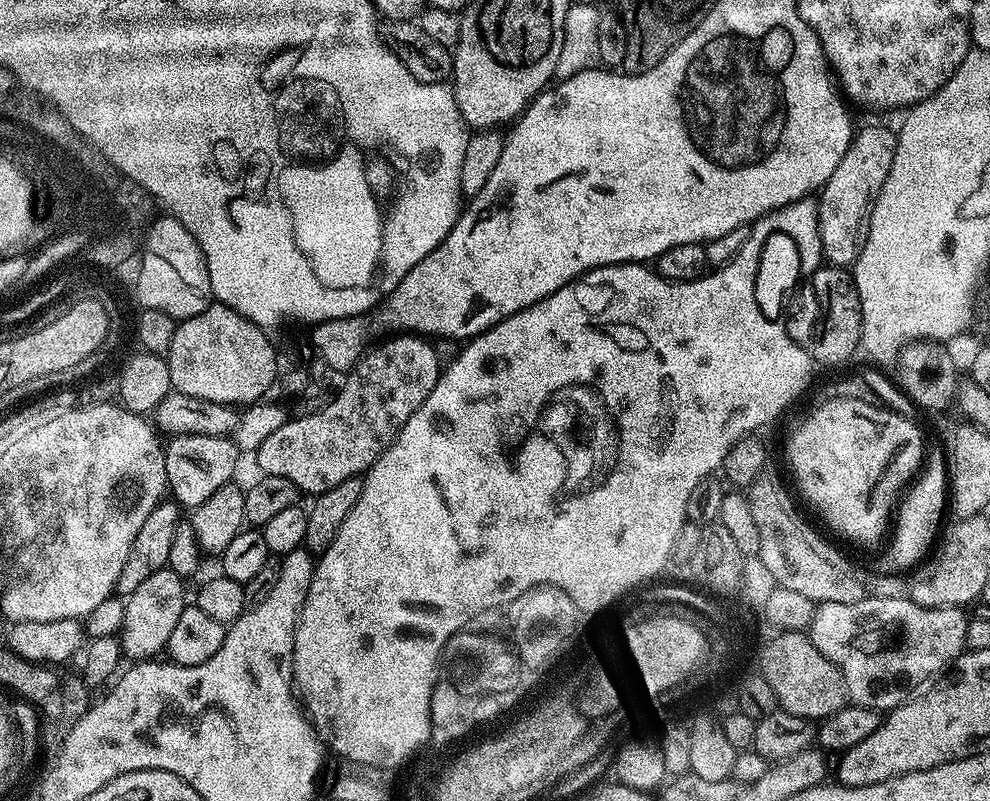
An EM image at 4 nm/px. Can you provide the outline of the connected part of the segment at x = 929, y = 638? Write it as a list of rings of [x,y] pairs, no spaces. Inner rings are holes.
[[[904,594],[871,596],[858,602],[819,601],[810,635],[821,654],[840,669],[847,695],[855,703],[885,704],[885,709],[891,710],[909,690],[943,673],[962,655],[969,617],[964,616],[963,607],[931,608],[915,604]]]

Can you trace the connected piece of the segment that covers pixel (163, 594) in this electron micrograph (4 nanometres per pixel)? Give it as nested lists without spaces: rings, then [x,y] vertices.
[[[161,566],[157,572],[150,571],[135,585],[136,588],[124,600],[124,615],[118,625],[120,648],[136,662],[150,658],[154,652],[163,649],[168,640],[170,630],[176,621],[176,614],[182,607],[180,601],[181,577],[171,568]]]

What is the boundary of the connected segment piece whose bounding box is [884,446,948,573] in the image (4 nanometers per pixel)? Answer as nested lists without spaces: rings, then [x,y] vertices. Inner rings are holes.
[[[937,446],[937,448],[929,447],[926,452],[926,459],[923,461],[918,475],[911,481],[911,483],[909,483],[906,491],[903,493],[902,499],[899,501],[898,507],[895,509],[894,527],[891,529],[890,539],[887,541],[887,544],[889,543],[888,549],[884,552],[884,568],[886,571],[906,571],[905,573],[907,573],[909,570],[915,569],[917,565],[929,555],[930,549],[933,547],[934,541],[937,539],[938,533],[941,531],[942,523],[940,524],[940,519],[943,518],[944,512],[946,516],[947,504],[948,462],[946,459],[946,452],[945,449],[940,446]]]

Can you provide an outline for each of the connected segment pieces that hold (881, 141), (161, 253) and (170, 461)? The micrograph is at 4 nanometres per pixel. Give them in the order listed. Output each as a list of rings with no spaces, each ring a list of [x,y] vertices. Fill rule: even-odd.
[[[864,128],[855,133],[852,145],[842,154],[842,162],[834,166],[834,174],[819,189],[818,222],[822,256],[829,265],[848,266],[858,251],[858,237],[865,227],[872,201],[880,191],[896,153],[897,133],[888,128]]]
[[[164,214],[161,220],[153,219],[147,225],[143,242],[144,253],[139,253],[138,271],[141,278],[140,296],[145,308],[162,310],[162,314],[170,314],[170,318],[177,322],[194,318],[194,314],[202,314],[213,299],[212,287],[204,256],[186,226],[182,226],[175,216]]]
[[[173,436],[163,449],[164,479],[171,499],[181,509],[191,510],[202,506],[210,494],[214,494],[233,479],[236,472],[238,450],[233,441],[222,436]]]

